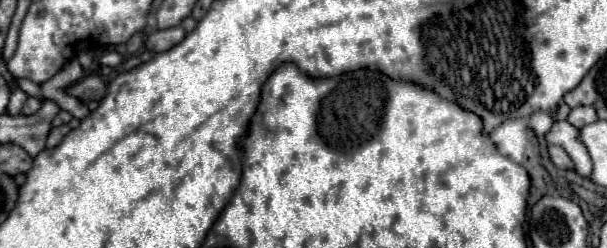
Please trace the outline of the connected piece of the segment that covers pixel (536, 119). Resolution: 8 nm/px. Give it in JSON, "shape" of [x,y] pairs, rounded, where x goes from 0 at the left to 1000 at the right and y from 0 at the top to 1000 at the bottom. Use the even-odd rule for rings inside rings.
{"shape":[[[878,456],[871,480],[871,512],[885,552],[895,552],[908,520],[908,504],[911,504],[908,456]]]}

